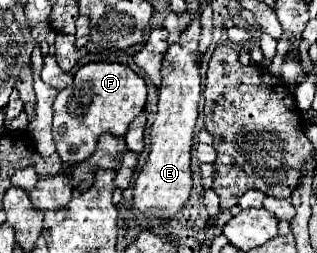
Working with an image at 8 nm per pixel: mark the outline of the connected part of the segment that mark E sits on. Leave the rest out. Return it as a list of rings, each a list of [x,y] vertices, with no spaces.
[[[196,17],[180,35],[176,43],[172,43],[162,61],[162,85],[160,85],[160,101],[154,125],[150,129],[150,157],[136,179],[134,187],[134,207],[142,213],[158,213],[164,219],[176,215],[188,201],[192,189],[192,169],[190,169],[190,149],[194,141],[194,125],[198,117],[200,103],[200,59],[198,59],[198,41],[200,41],[200,17]]]

